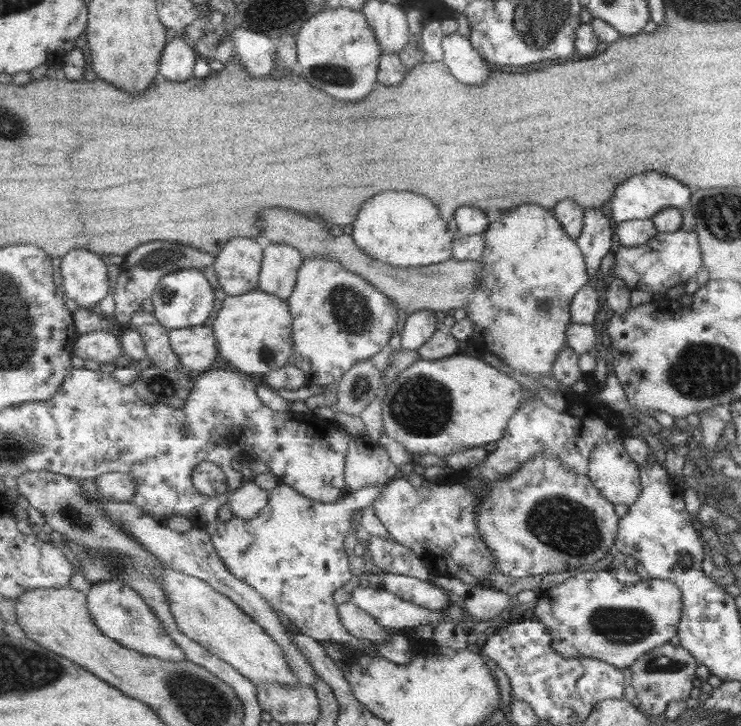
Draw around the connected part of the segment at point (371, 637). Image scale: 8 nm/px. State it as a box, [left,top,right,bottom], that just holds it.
[339,600,392,646]

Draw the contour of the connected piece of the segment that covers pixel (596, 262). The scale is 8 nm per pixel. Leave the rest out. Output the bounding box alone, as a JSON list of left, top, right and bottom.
[576,207,615,280]

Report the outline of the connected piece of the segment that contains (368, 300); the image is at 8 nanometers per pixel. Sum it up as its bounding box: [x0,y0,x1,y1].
[289,258,400,385]

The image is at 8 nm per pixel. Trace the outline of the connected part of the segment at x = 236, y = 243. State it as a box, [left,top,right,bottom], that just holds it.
[214,237,265,296]

